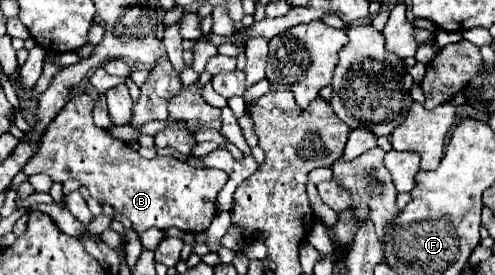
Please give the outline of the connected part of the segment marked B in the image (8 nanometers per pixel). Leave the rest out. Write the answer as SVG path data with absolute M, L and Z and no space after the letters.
M89 93L75 95L49 123L37 153L23 165L25 175L45 173L53 183L77 179L99 203L111 205L125 215L137 233L151 227L161 231L179 227L185 233L203 233L217 213L215 199L227 183L227 173L219 169L195 169L171 155L143 159L123 139L115 139L107 129L93 123L93 99Z

